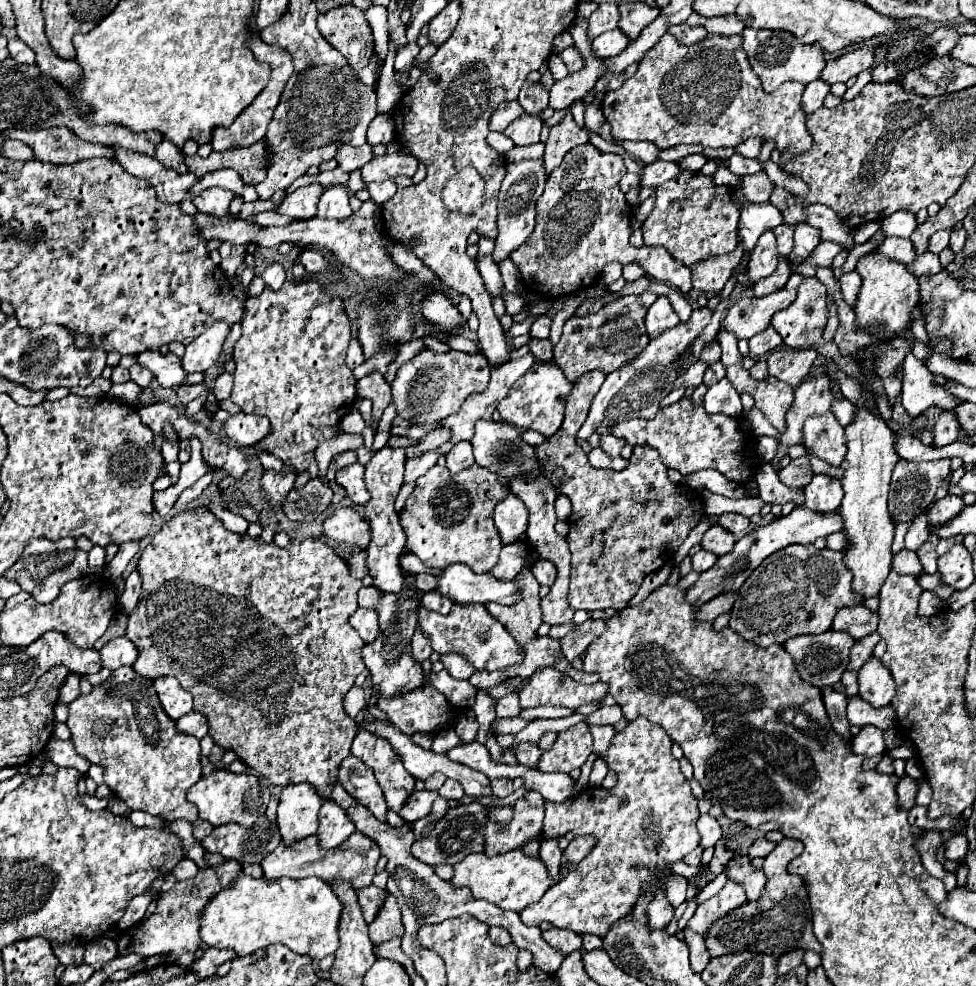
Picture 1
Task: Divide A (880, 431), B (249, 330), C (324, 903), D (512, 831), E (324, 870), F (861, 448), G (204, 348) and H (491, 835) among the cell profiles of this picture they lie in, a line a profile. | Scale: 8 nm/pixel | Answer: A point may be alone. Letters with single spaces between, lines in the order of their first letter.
A F
B
C
D H
E
G

